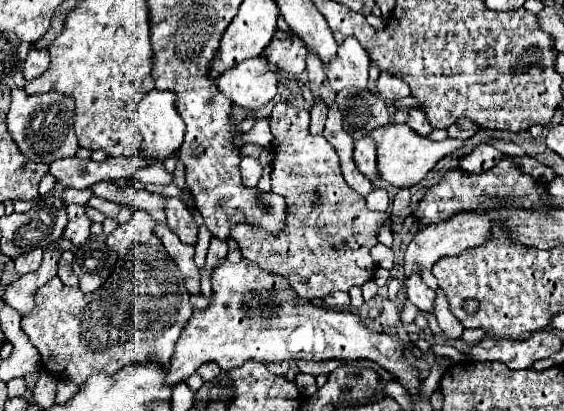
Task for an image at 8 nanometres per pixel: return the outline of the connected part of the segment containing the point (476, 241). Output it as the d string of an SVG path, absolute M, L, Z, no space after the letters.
M464 212L464 214L458 214L456 218L448 220L448 222L442 222L440 226L426 226L422 228L414 240L408 244L408 250L404 254L404 282L400 286L400 292L398 292L398 298L396 298L396 304L398 308L402 310L404 304L406 304L406 280L410 274L420 274L424 270L430 270L434 266L434 262L442 256L452 256L452 254L460 254L460 250L466 250L468 246L480 246L480 242L484 242L484 238L488 238L488 226L492 222L492 216L482 216L482 214L476 214L476 212Z

